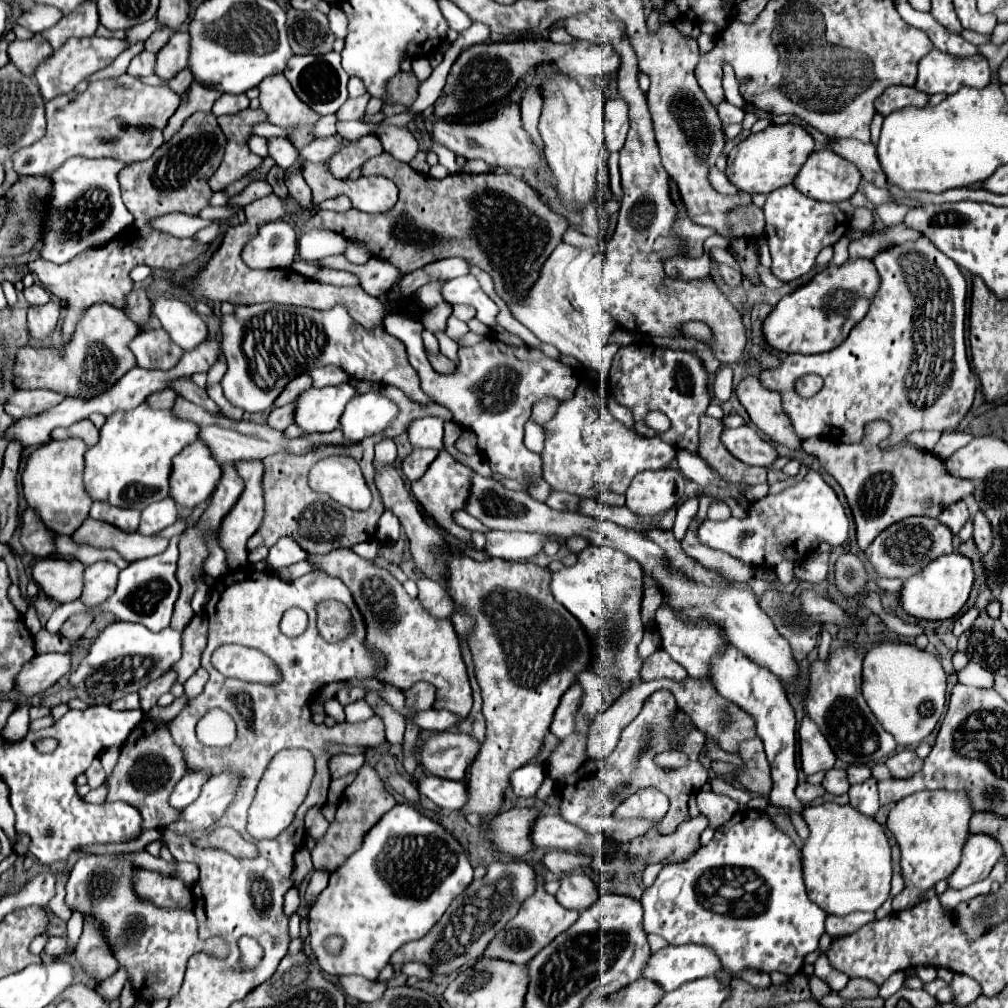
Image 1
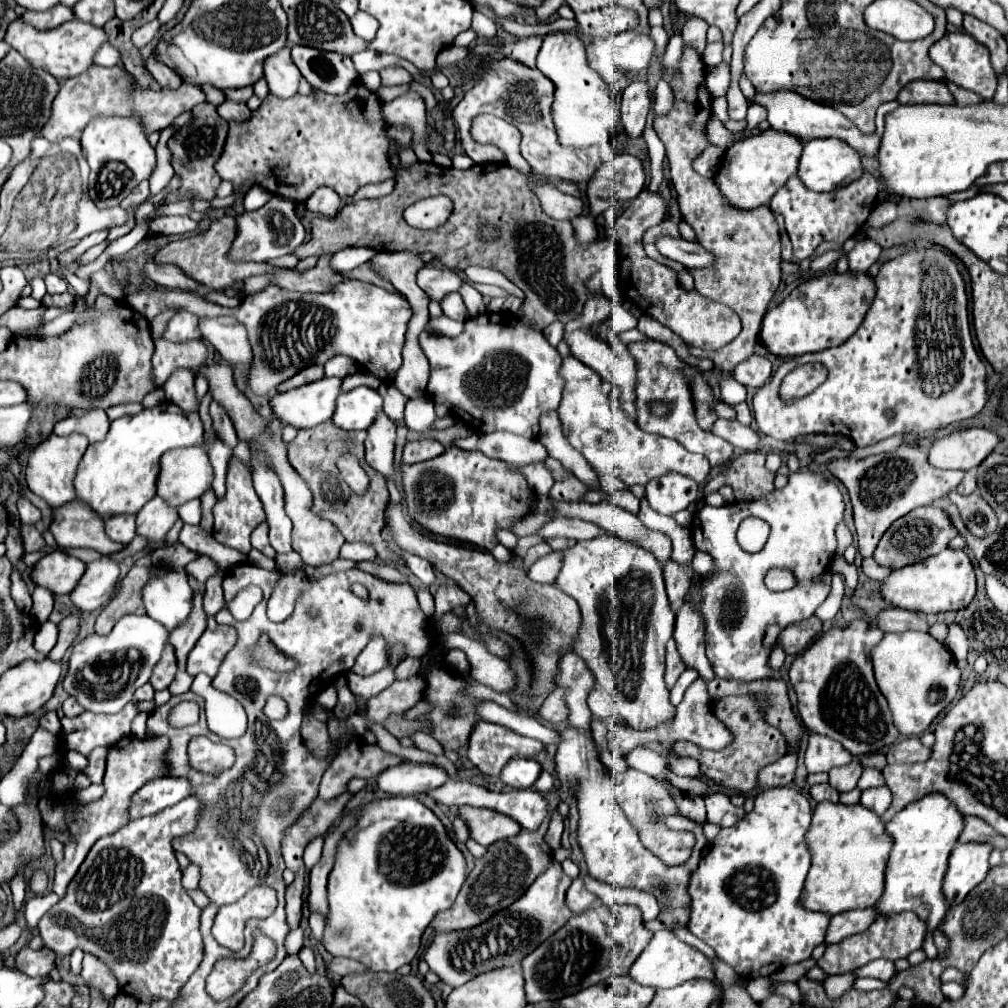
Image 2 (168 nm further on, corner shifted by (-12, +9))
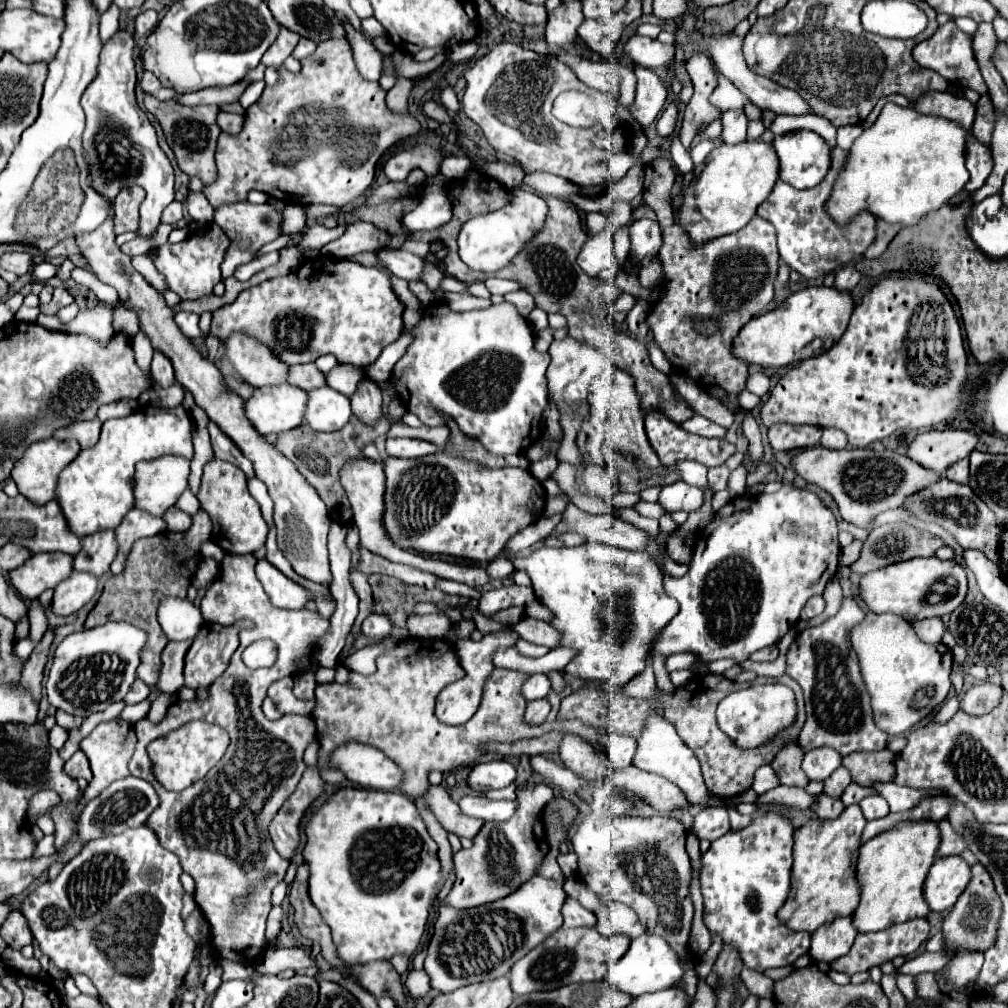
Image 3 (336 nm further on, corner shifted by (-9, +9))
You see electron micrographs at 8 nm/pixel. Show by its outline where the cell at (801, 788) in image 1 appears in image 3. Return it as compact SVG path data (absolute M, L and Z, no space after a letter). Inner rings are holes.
M820 792L814 796L812 810L818 814L818 818L832 820L832 818L840 816L840 812L844 810L844 804L838 798L828 798L824 792Z

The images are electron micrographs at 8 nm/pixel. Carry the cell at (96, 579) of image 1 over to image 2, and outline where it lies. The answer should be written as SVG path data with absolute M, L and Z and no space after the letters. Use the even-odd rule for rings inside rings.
M101 558L87 564L85 574L69 594L73 606L81 612L91 612L105 606L115 592L117 578L119 566L109 558Z

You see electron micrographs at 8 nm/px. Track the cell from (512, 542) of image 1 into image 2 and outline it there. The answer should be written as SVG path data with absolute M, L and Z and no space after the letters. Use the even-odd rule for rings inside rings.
M555 516L551 522L547 522L539 532L539 536L543 536L545 540L549 538L575 538L575 540L591 540L603 534L611 534L605 528L593 524L593 522L585 522L579 518L565 518L565 516Z

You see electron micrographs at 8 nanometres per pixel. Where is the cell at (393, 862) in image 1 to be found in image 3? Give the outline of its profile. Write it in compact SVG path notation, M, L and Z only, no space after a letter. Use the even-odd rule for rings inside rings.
M340 788L310 818L310 822L306 826L306 836L308 836L308 840L304 846L304 858L310 864L310 878L308 878L310 898L312 898L314 906L320 910L324 922L332 928L332 940L334 940L334 946L338 950L338 958L344 964L354 966L354 964L368 964L368 962L378 962L378 960L392 960L396 954L412 956L418 948L422 934L424 934L424 926L426 926L428 914L430 914L430 908L438 898L438 884L442 880L442 868L438 862L438 844L428 834L426 824L422 822L414 800L410 800L408 796L404 796L400 792L376 792L376 790L366 790L366 788Z

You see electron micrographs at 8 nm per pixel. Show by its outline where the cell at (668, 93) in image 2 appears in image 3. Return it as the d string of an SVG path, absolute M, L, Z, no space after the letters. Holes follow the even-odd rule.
M674 132L672 134L672 146L670 146L670 156L672 156L672 162L674 162L674 166L684 174L684 172L688 172L688 170L692 170L692 158L690 158L690 154L688 154L688 150L682 146L682 142L680 142L680 134L678 132Z

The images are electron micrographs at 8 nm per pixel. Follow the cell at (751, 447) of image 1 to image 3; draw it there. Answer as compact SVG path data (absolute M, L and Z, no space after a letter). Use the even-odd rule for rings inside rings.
M694 416L694 418L686 420L686 422L682 424L682 428L688 430L688 432L692 432L692 434L704 436L704 438L724 438L726 432L728 432L726 428L714 424L712 420L708 420L708 418L704 418L704 416Z

